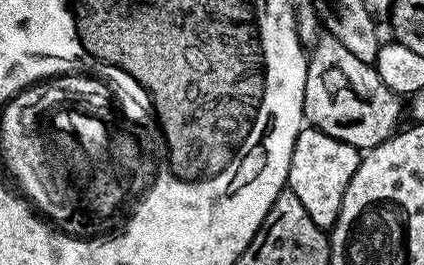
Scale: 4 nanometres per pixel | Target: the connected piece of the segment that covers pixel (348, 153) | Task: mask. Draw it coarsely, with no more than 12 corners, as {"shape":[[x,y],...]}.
{"shape":[[304,127],[288,188],[333,229],[360,150]]}

